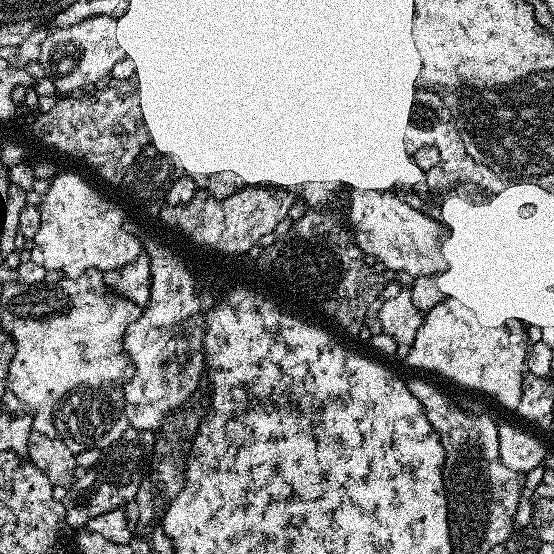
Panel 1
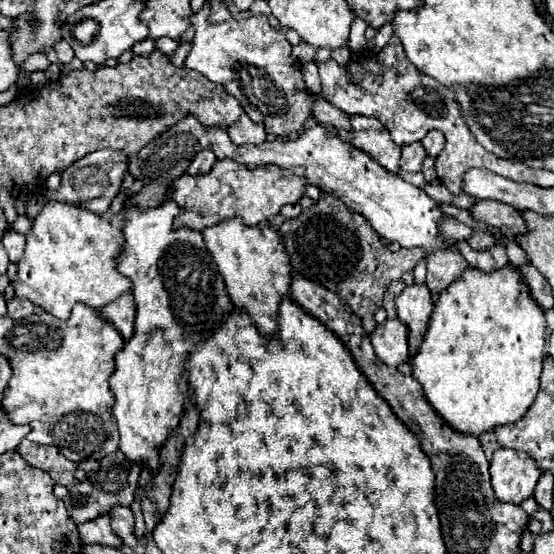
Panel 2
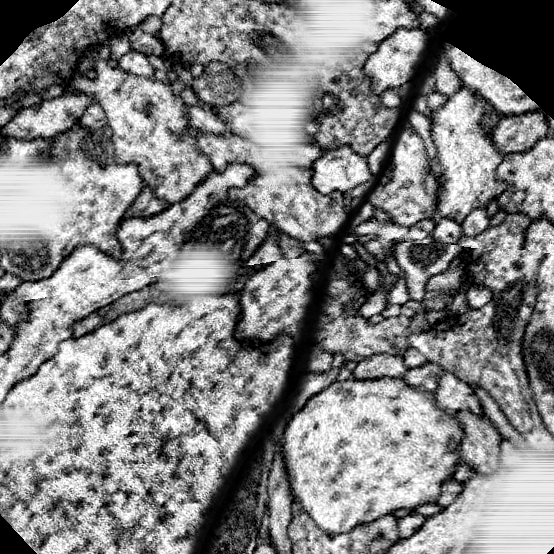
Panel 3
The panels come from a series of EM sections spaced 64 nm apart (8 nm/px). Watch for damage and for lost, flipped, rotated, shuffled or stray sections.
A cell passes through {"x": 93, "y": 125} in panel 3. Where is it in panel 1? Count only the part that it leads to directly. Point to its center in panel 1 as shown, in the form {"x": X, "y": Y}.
{"x": 28, "y": 274}

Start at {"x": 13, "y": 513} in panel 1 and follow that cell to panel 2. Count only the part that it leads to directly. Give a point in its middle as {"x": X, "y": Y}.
{"x": 20, "y": 546}

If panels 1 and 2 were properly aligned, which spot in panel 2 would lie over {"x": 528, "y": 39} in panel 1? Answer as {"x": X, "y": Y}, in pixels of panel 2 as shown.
{"x": 526, "y": 33}

